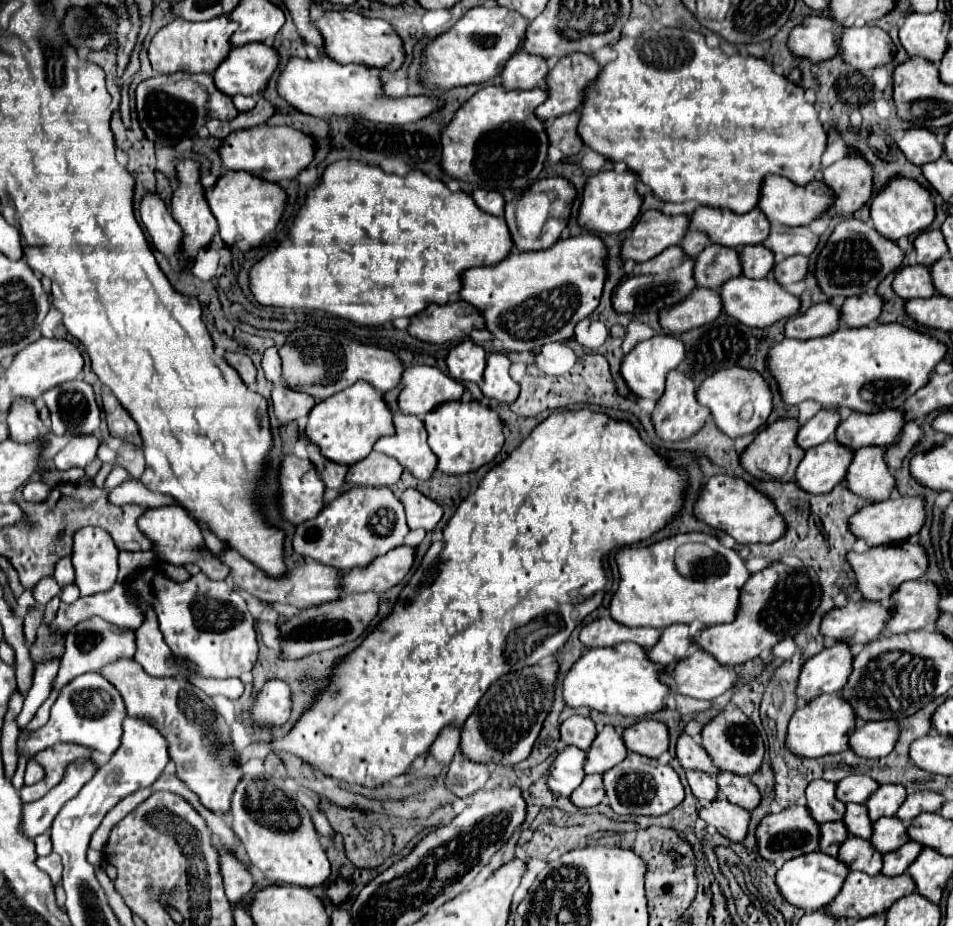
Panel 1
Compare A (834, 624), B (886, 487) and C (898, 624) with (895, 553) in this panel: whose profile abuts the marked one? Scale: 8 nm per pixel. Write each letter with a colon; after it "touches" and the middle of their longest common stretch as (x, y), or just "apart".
A: touches (874, 600)
B: apart
C: touches (900, 585)

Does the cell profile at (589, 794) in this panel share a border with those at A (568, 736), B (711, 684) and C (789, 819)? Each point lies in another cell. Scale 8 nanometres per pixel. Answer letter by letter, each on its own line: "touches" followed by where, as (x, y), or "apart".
A: apart
B: apart
C: apart

